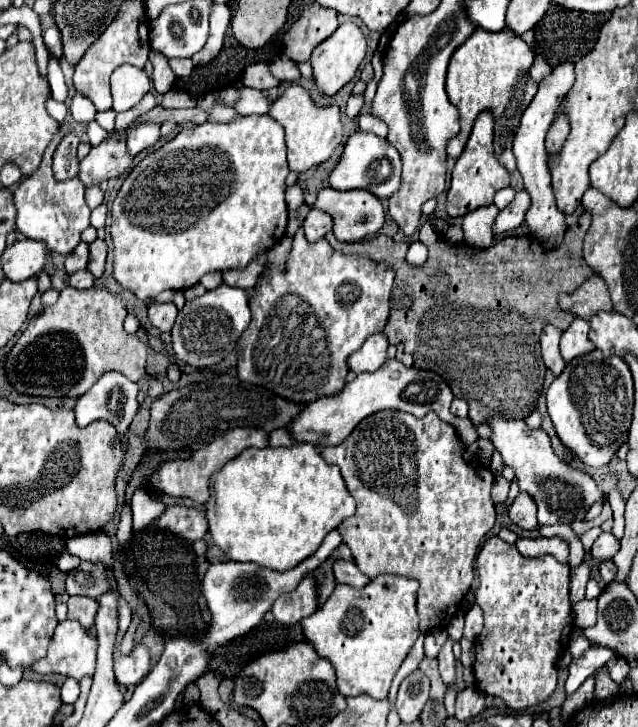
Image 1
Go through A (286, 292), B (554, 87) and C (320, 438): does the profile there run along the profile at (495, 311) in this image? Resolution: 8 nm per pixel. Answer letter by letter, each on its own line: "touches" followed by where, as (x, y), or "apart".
A: touches (375, 263)
B: touches (544, 245)
C: touches (439, 377)

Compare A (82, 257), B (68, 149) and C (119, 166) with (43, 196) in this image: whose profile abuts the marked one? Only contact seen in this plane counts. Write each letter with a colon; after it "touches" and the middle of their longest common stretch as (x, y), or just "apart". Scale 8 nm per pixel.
A: touches (74, 247)
B: touches (52, 161)
C: touches (81, 182)

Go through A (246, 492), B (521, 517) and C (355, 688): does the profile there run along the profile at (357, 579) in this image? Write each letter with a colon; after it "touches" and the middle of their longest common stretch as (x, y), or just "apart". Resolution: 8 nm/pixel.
A: apart
B: apart
C: touches (352, 586)

